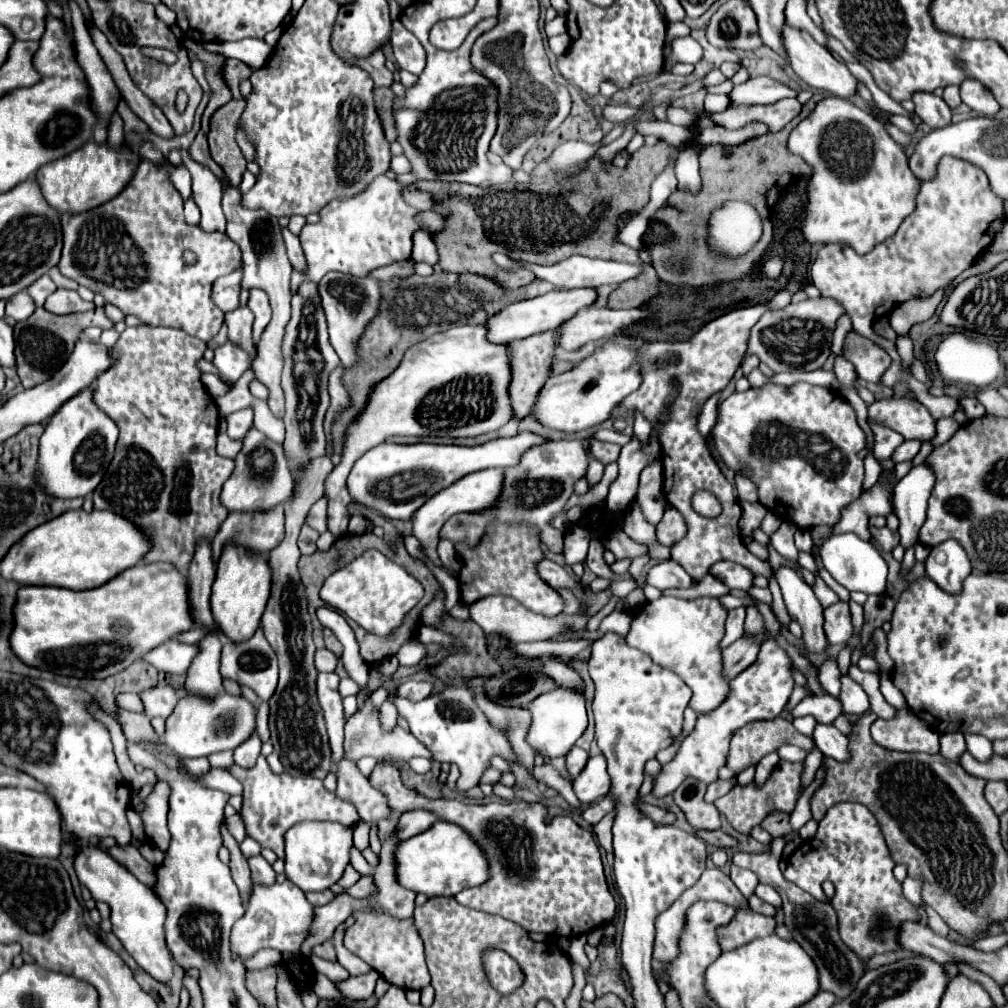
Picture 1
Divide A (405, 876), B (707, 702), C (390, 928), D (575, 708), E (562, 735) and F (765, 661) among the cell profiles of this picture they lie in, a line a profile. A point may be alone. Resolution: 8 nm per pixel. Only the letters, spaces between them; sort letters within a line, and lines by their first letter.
A
B
C
D E
F

